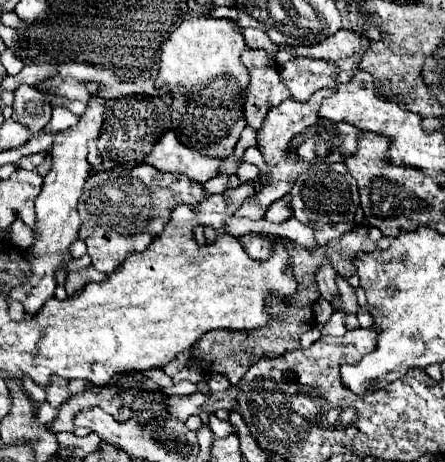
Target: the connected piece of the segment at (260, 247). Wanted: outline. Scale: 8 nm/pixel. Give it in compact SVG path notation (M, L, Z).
M246 234L240 236L242 246L246 248L246 254L254 260L266 260L268 258L268 248L274 248L274 238L272 236L262 236L262 234Z

